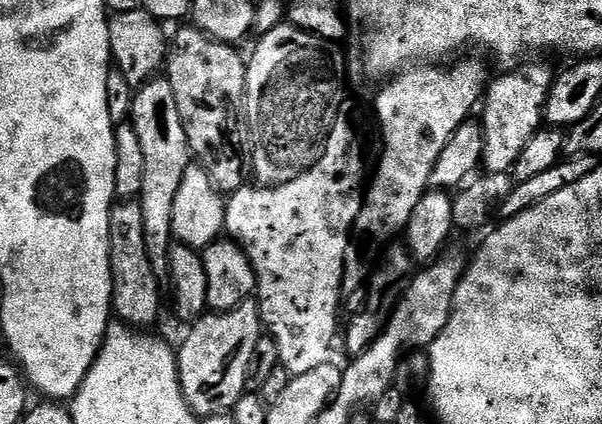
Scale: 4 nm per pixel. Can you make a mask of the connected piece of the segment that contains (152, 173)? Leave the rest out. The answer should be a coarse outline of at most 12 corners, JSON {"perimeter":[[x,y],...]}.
{"perimeter":[[173,86],[134,93],[145,153],[137,202],[155,272],[167,274],[173,201],[193,157]]}

